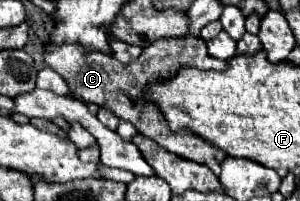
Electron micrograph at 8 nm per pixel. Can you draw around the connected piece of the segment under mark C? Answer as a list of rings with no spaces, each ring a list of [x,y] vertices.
[[[189,36],[169,38],[169,40],[163,38],[163,40],[147,46],[143,50],[143,54],[139,56],[139,60],[135,60],[131,64],[121,64],[119,60],[115,60],[111,56],[105,56],[105,54],[99,54],[99,52],[83,56],[81,48],[73,46],[73,44],[51,46],[49,50],[51,50],[51,54],[45,58],[47,66],[51,66],[55,72],[59,72],[67,80],[67,84],[71,86],[75,98],[79,98],[83,102],[95,102],[101,108],[113,110],[113,114],[117,114],[121,120],[129,120],[143,136],[149,136],[159,146],[167,148],[169,152],[175,152],[181,158],[205,164],[205,166],[209,166],[215,172],[215,176],[219,176],[221,162],[227,156],[223,150],[215,148],[213,144],[205,142],[203,138],[195,136],[193,132],[189,134],[189,130],[171,132],[169,126],[167,126],[167,122],[161,118],[161,114],[159,114],[159,110],[155,106],[151,106],[151,104],[149,106],[145,106],[145,104],[137,106],[137,104],[131,102],[131,100],[139,100],[141,98],[143,88],[145,88],[145,84],[151,78],[163,78],[167,74],[173,74],[183,64],[197,66],[201,70],[209,70],[209,68],[213,68],[213,70],[225,70],[227,68],[225,62],[221,62],[217,58],[211,58],[207,54],[205,40],[201,40],[201,38],[189,38]]]

